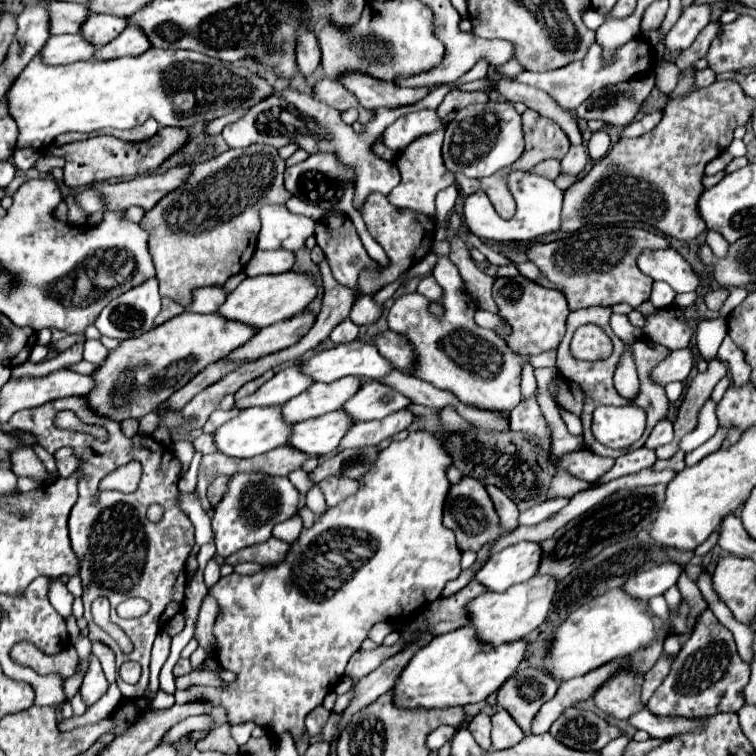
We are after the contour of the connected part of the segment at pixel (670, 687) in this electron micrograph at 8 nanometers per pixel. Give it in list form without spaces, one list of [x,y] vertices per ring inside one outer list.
[[[706,608],[690,638],[682,644],[670,674],[648,700],[648,710],[660,716],[706,716],[716,712],[738,712],[744,706],[742,690],[750,680],[750,664],[736,650],[734,636],[724,628],[714,612]]]

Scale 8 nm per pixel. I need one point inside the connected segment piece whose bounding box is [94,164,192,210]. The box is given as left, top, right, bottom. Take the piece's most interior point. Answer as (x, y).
(146, 191)

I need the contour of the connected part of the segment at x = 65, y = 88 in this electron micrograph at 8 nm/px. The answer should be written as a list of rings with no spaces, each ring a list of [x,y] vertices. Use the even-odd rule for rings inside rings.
[[[150,48],[148,52],[134,56],[134,58],[116,58],[116,60],[88,60],[88,62],[74,62],[66,66],[46,66],[41,60],[39,51],[32,64],[20,72],[16,82],[8,92],[10,114],[18,124],[18,146],[32,146],[38,150],[46,150],[58,134],[62,132],[94,132],[100,128],[136,128],[144,124],[150,116],[162,126],[176,126],[188,128],[194,122],[210,122],[220,118],[238,106],[250,108],[274,94],[274,86],[244,68],[244,64],[224,64],[222,60],[212,60],[200,52],[168,52],[160,48]]]

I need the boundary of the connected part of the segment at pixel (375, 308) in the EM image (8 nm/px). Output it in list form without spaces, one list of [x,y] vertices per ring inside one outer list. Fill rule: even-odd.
[[[358,296],[352,312],[350,312],[350,320],[358,326],[362,324],[370,324],[370,322],[376,322],[382,314],[382,306],[378,306],[372,296]]]

